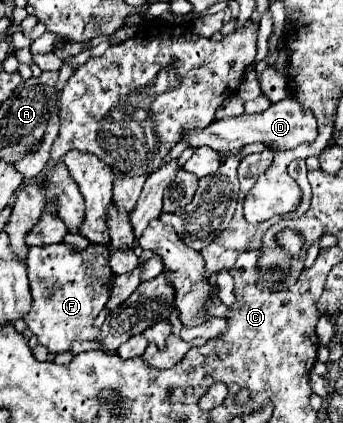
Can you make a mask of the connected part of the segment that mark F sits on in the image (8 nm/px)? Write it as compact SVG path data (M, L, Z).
M45 245L45 247L31 247L27 253L27 267L29 267L29 283L31 283L31 295L33 305L29 313L23 315L23 321L31 329L33 335L39 337L39 343L49 349L49 353L63 353L69 351L73 341L97 341L101 335L101 329L93 325L99 311L105 307L109 299L107 285L111 281L111 269L107 267L109 255L105 253L105 245L91 245L85 251L73 251L69 245Z

